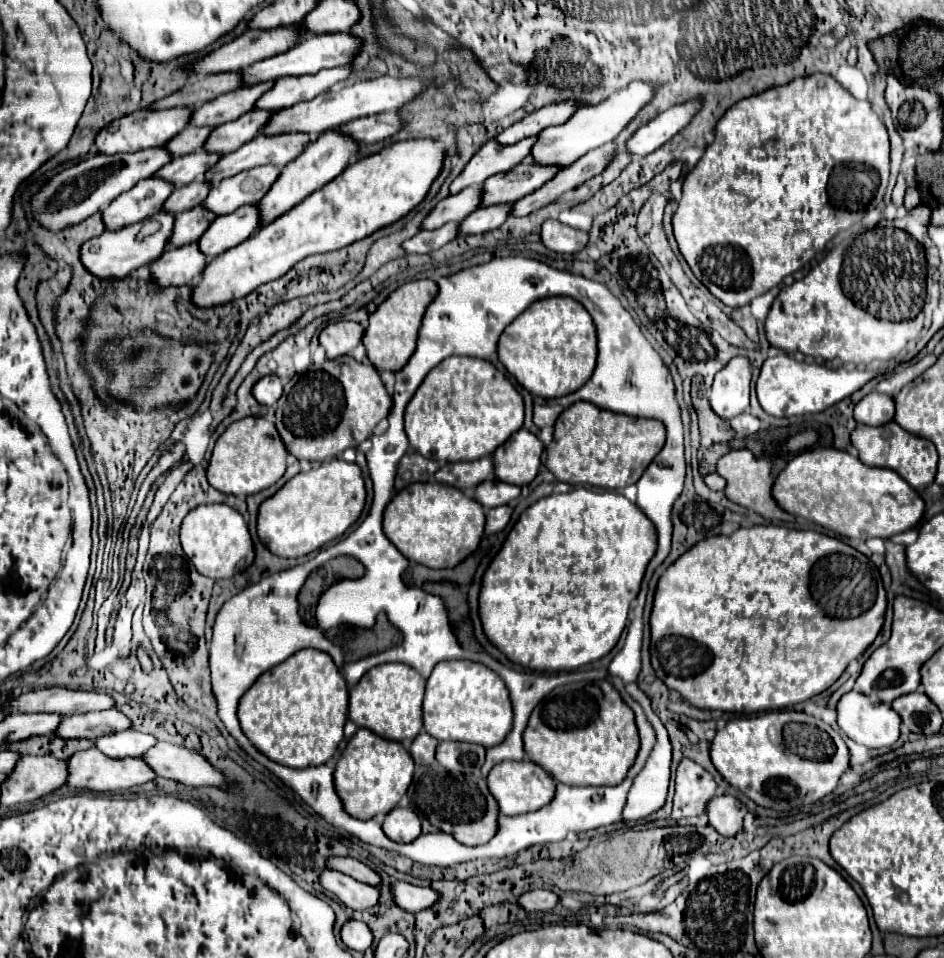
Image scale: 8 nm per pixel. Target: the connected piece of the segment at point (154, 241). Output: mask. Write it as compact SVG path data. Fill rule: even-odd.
M158 212L156 216L152 216L152 220L160 222L160 230L146 236L142 242L136 240L136 234L140 232L142 224L132 224L132 226L126 226L122 230L116 230L116 232L104 232L88 242L82 244L80 248L80 262L84 264L84 268L94 274L96 278L100 280L122 280L126 278L132 270L144 266L144 264L150 264L154 262L166 248L168 244L168 238L172 234L172 226L174 226L174 216L170 216L168 212Z

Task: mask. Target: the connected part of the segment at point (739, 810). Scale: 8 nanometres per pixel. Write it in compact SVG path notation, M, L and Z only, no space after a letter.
M730 794L716 796L706 804L708 820L716 828L716 832L722 836L734 836L736 832L740 832L742 818L746 812L748 812L746 806Z

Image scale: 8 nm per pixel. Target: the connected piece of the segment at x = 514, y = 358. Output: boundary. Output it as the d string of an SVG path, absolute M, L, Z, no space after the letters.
M568 296L540 298L528 306L498 340L498 358L520 386L542 398L578 390L594 372L596 328L586 308Z

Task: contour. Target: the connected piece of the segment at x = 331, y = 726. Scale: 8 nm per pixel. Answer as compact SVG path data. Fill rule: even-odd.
M306 648L264 672L238 702L238 720L246 738L270 760L308 768L330 760L342 742L348 712L348 690L328 654Z

